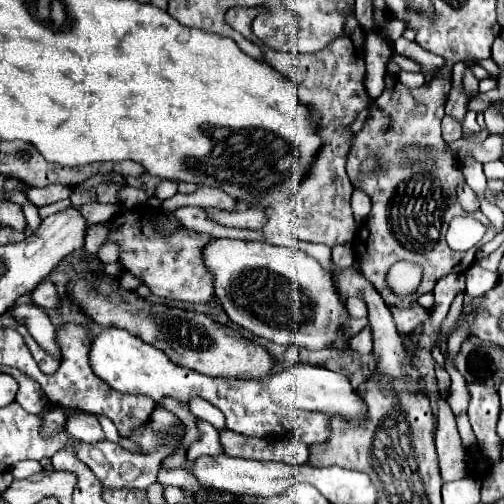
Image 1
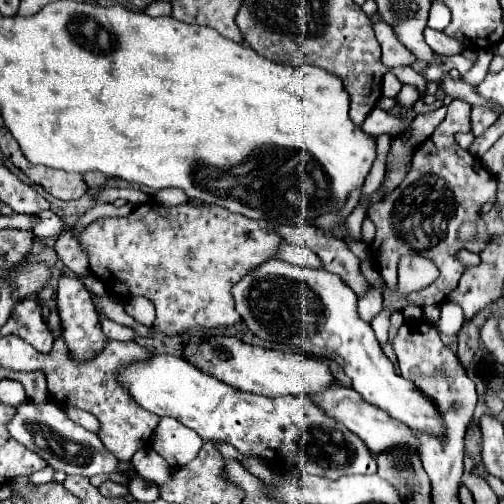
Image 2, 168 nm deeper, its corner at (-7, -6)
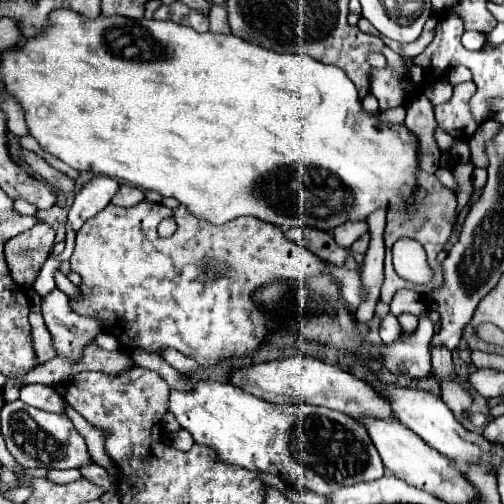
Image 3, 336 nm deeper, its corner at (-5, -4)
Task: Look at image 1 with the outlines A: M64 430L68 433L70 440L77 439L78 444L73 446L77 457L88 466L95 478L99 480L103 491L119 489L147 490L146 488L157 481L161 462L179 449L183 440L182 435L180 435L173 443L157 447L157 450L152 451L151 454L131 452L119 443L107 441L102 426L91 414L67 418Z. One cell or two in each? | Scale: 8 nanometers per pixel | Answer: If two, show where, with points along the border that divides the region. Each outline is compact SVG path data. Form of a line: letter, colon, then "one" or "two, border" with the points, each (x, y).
A: two, border (105, 440), (95, 442), (80, 440), (78, 442)

